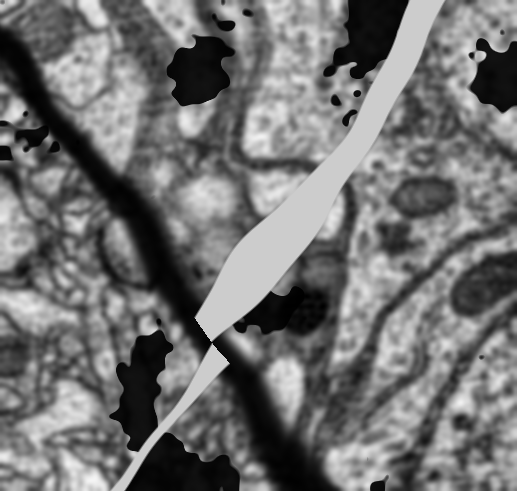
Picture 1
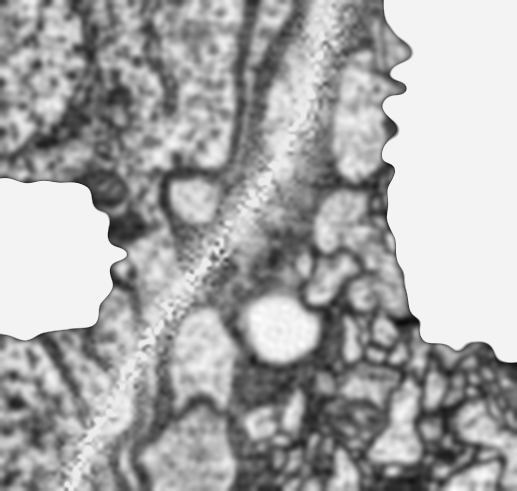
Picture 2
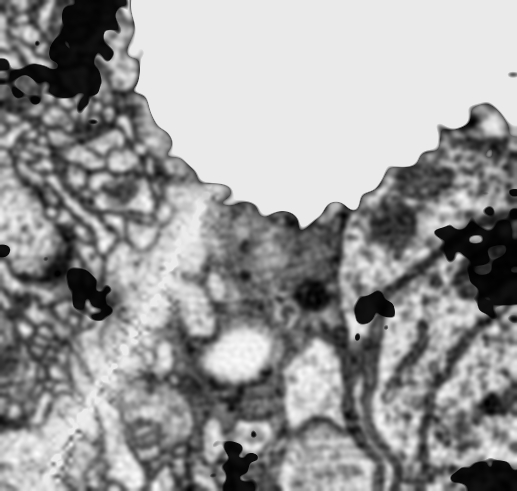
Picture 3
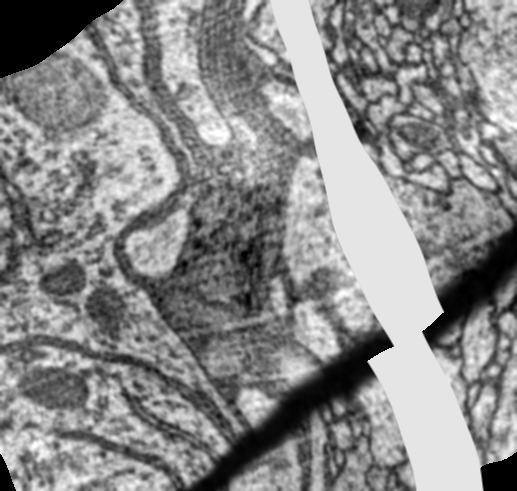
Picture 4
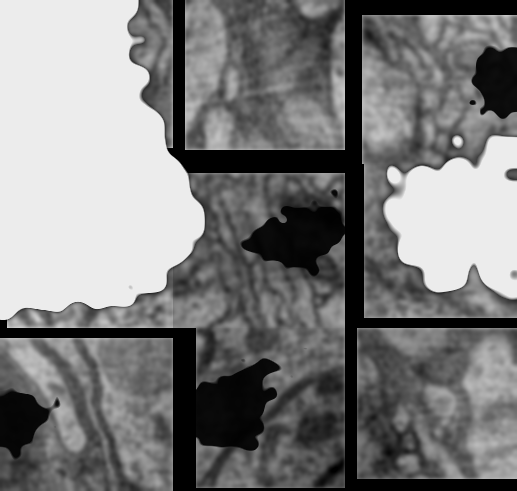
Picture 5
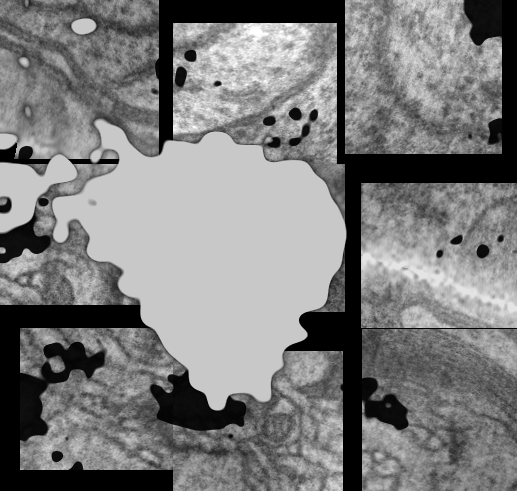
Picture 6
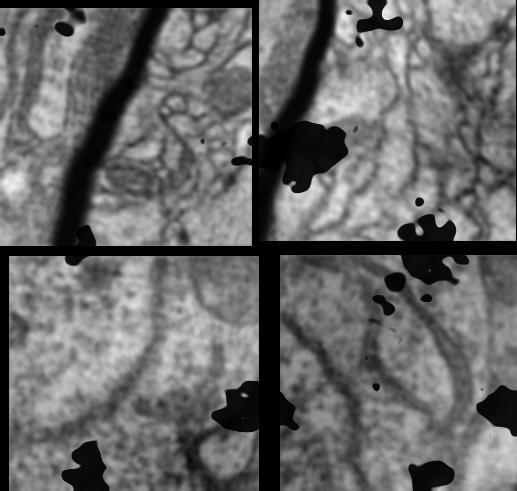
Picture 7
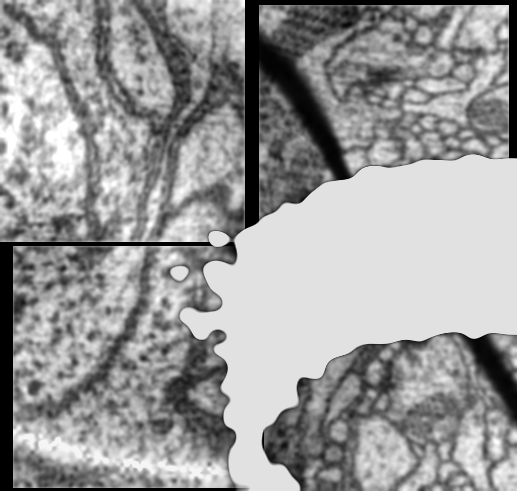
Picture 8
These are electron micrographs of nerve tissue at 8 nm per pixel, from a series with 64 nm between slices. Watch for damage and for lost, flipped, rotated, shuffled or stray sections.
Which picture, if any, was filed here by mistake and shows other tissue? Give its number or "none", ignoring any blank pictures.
none

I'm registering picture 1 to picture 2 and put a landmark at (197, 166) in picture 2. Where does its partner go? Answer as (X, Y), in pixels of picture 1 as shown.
(280, 157)

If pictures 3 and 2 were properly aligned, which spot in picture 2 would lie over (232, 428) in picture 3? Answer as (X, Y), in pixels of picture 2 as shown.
(275, 410)

